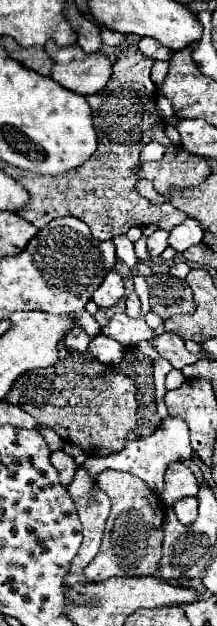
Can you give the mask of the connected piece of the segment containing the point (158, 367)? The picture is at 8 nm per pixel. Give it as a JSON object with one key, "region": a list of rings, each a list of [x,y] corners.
{"region":[[[158,358],[154,360],[154,384],[156,384],[156,400],[162,398],[166,394],[166,386],[164,386],[164,380],[168,376],[168,372],[172,370],[172,364],[164,358]]]}

